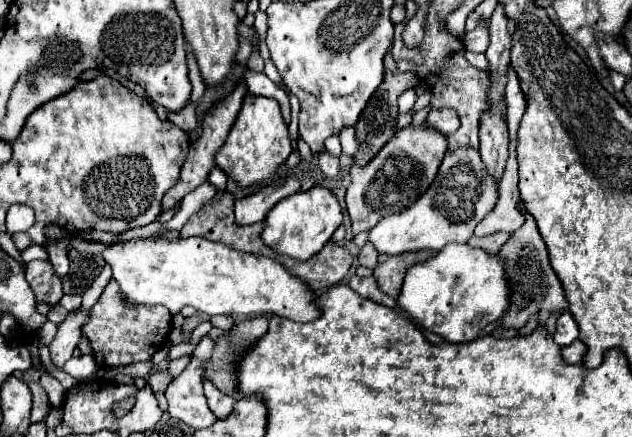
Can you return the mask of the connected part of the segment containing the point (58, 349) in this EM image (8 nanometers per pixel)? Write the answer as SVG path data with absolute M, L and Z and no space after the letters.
M80 306L74 312L70 312L62 324L58 324L56 336L48 346L54 366L62 366L72 356L82 336L82 326L88 322L88 318L90 318L90 310Z

